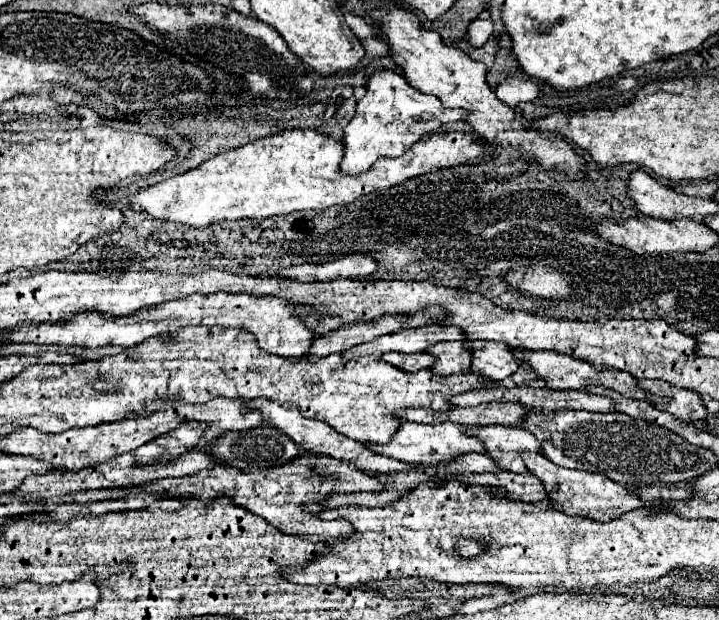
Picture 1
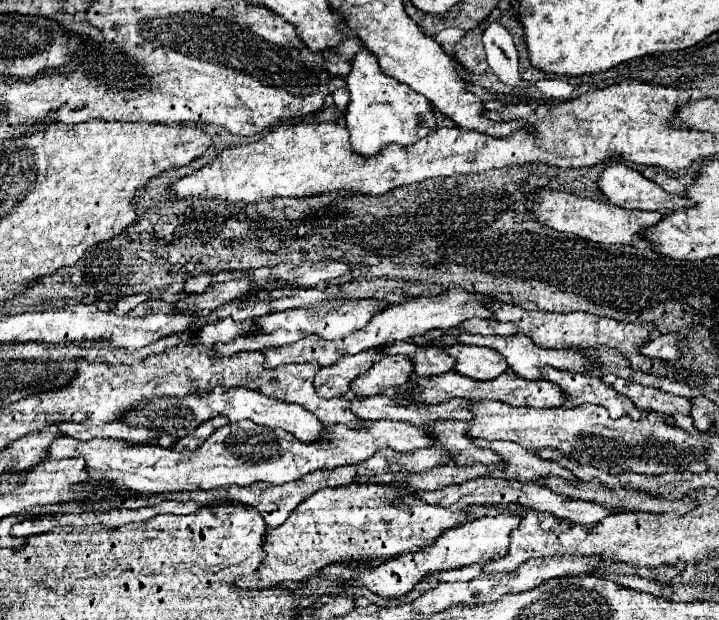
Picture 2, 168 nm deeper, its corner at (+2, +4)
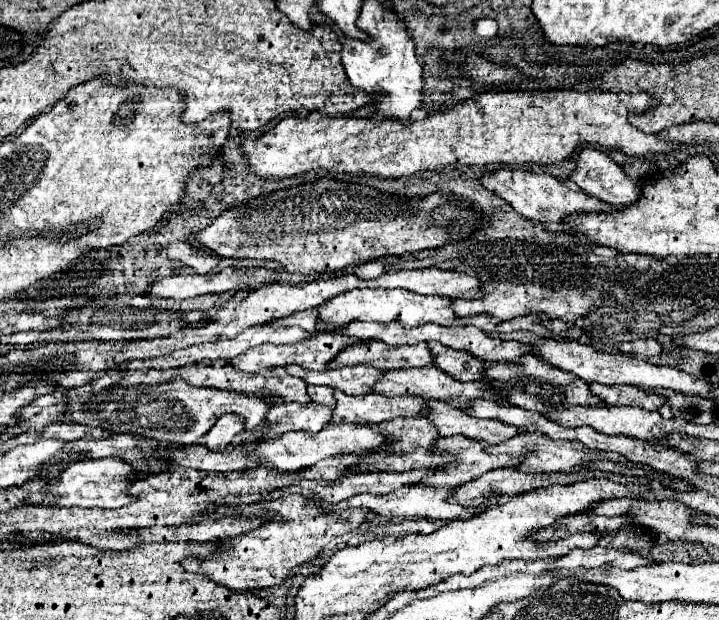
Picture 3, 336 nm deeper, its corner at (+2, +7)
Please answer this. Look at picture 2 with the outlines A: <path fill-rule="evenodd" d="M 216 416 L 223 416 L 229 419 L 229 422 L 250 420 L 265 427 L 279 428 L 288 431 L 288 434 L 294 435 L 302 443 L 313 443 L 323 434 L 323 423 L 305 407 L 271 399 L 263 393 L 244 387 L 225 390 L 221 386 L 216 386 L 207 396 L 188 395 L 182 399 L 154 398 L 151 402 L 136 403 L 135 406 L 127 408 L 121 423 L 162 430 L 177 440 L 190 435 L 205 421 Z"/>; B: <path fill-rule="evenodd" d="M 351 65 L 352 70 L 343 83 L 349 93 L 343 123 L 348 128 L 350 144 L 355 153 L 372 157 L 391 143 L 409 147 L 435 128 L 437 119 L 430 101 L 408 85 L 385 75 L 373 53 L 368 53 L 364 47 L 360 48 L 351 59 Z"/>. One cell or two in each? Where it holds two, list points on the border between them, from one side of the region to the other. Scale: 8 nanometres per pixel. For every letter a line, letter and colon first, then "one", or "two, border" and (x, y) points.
A: one
B: one

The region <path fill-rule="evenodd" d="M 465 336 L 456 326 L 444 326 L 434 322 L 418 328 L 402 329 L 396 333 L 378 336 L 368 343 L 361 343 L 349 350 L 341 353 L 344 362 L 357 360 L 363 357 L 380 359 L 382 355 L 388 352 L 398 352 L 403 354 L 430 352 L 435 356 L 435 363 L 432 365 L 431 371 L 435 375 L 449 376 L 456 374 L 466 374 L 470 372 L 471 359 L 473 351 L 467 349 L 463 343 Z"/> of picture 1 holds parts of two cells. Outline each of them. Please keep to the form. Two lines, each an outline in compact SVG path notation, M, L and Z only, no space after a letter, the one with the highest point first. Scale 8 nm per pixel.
M434 322L418 328L402 329L396 333L378 336L368 343L361 343L341 353L344 362L363 357L380 359L388 352L403 354L423 353L442 341L461 341L465 336L456 326L444 326Z
M463 340L442 341L441 343L436 343L433 347L428 348L427 352L430 352L430 354L435 356L435 363L431 368L431 371L433 371L435 375L449 376L470 372L473 351L465 347Z

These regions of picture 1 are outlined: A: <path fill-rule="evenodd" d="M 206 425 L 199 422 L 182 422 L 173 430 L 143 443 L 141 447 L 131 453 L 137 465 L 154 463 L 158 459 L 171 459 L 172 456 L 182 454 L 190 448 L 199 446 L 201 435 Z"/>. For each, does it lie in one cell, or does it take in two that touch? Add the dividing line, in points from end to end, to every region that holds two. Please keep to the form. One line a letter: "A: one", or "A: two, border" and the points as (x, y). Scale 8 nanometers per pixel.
A: one

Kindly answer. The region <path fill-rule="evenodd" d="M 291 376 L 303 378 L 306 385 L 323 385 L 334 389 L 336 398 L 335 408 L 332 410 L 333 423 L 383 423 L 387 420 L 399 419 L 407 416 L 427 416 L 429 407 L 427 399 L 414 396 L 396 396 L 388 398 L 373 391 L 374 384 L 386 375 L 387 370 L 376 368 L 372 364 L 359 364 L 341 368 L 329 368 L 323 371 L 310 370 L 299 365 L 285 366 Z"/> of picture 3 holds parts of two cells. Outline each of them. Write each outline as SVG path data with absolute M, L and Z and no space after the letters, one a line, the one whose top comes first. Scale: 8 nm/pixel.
M359 364L323 371L310 370L299 365L285 366L291 376L303 378L306 385L323 385L340 390L344 394L358 396L373 391L374 384L386 375L387 370L372 364Z
M334 389L336 398L332 410L333 423L383 423L387 420L407 416L427 416L427 399L414 396L396 396L388 398L374 391L368 394L351 396Z

